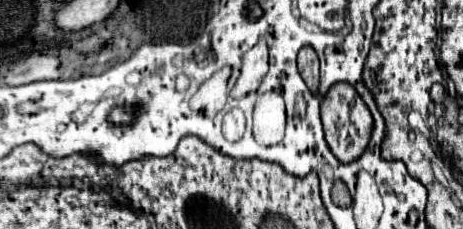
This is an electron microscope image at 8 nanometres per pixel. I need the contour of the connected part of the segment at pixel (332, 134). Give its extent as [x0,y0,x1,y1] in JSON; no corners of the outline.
[322,83,372,163]

